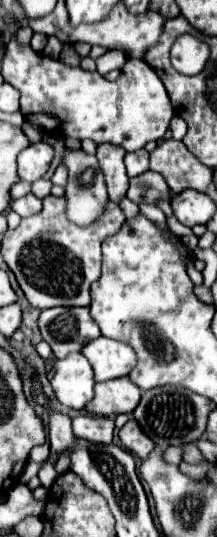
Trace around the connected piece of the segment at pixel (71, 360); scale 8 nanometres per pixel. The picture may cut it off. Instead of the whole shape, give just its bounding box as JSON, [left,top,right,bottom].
[48,354,94,410]

